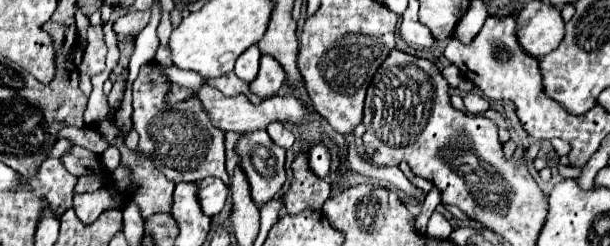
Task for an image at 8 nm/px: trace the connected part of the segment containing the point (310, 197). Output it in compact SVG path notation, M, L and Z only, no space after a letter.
M308 152L294 158L294 182L284 194L288 214L300 214L306 210L322 210L322 204L330 198L332 186L326 180L316 178L308 168Z

